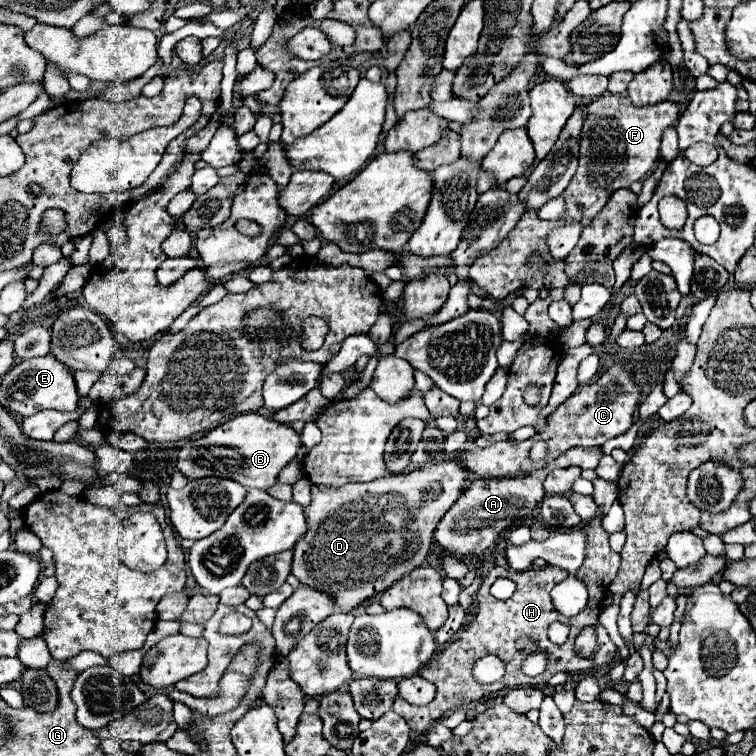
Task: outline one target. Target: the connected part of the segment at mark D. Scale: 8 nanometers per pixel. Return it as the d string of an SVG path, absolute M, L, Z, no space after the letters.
M444 460L420 470L402 472L364 484L346 484L342 488L312 486L312 504L304 508L308 532L294 548L292 574L300 580L300 584L334 596L334 604L342 612L358 608L368 598L374 598L376 594L390 588L390 584L398 582L398 578L406 576L406 572L412 572L424 564L432 544L434 528L438 526L444 512L460 498L468 482L470 472L460 466L458 460Z

